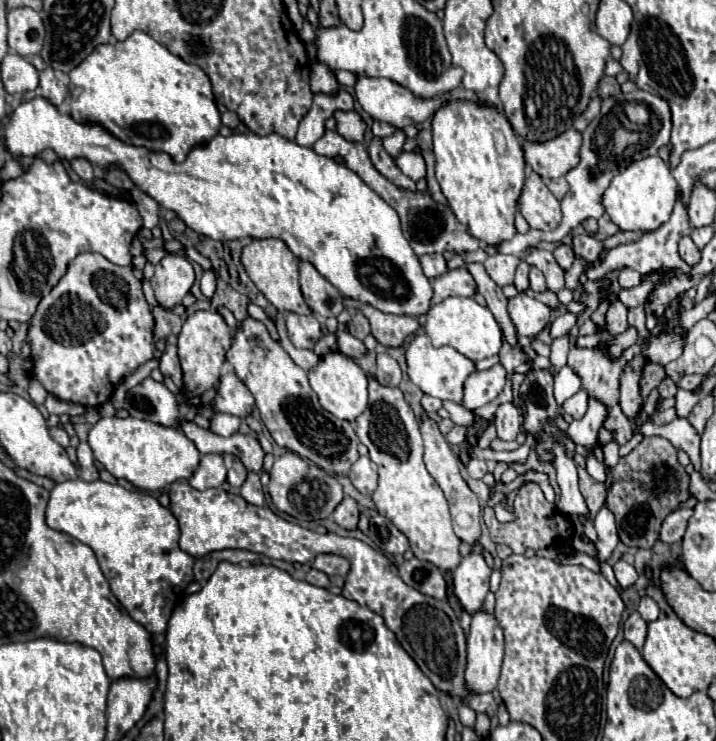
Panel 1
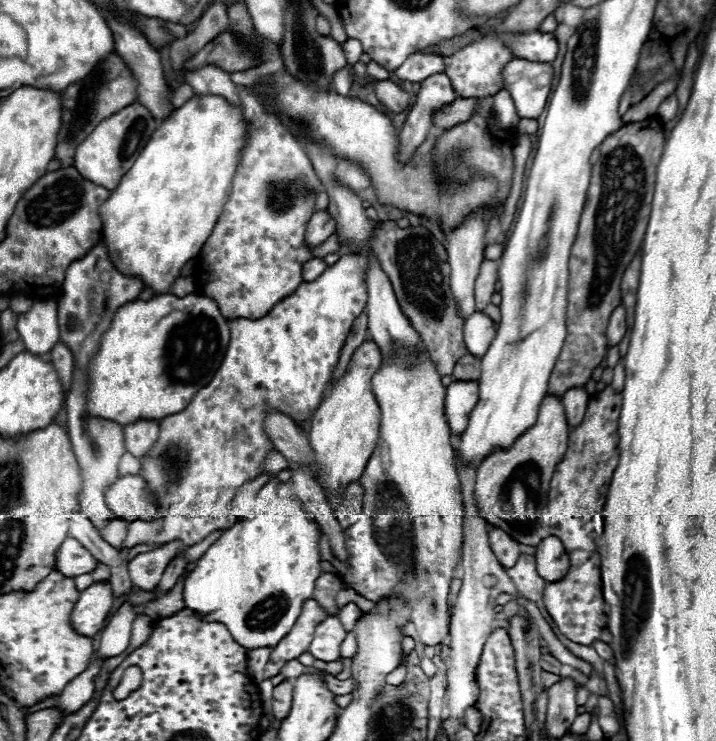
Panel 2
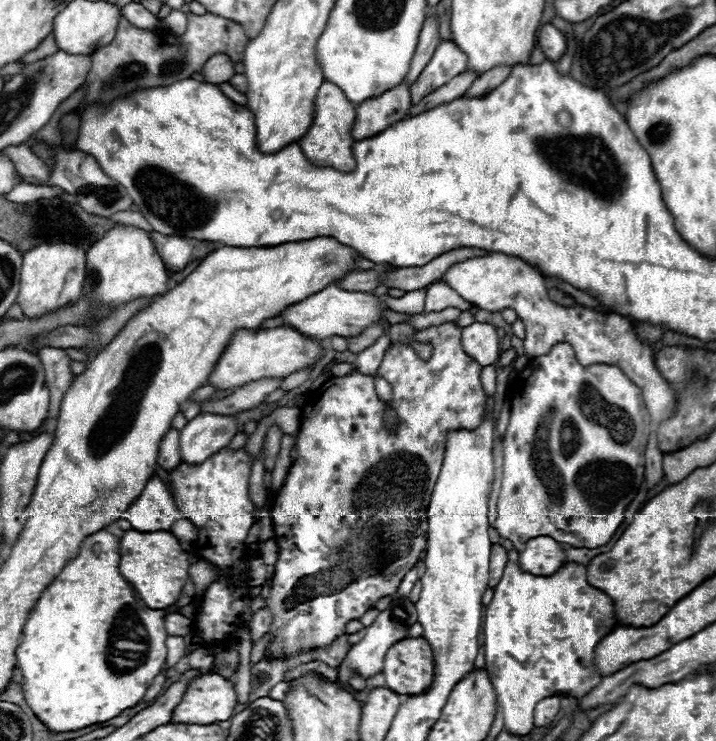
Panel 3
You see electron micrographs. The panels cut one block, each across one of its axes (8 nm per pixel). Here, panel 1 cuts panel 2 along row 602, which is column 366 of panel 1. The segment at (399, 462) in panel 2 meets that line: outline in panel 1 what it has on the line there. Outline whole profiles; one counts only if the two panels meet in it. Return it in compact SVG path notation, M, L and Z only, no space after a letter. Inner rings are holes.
M368 380L368 392L368 408L356 418L356 436L378 466L378 488L370 496L374 508L378 514L392 520L392 524L408 538L410 550L418 560L436 564L442 572L452 572L462 560L460 540L452 530L448 502L424 466L424 444L416 416L400 388L388 388L376 380Z

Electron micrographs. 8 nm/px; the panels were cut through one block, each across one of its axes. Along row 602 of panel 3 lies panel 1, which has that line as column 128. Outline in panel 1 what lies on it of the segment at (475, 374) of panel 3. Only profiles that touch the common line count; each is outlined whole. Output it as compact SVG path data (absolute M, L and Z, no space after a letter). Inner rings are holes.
M82 252L68 264L68 272L52 288L48 296L38 304L36 314L30 320L28 342L32 344L32 376L60 400L76 402L82 406L100 406L126 376L130 376L140 364L154 356L152 344L152 308L148 306L140 280L132 274L132 268L118 266L96 252Z

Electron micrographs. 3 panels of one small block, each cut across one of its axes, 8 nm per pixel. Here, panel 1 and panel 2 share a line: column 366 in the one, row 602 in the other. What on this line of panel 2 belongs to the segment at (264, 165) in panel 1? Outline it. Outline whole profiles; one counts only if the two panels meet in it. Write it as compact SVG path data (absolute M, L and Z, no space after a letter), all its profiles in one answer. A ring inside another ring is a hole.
M282 484L270 512L260 512L254 518L242 520L234 528L226 530L194 564L190 576L184 582L186 608L194 610L196 616L206 622L224 624L230 630L232 638L246 650L276 646L292 630L294 622L300 616L302 604L314 594L316 580L322 574L320 536L320 524L312 514L308 514L302 500L292 490L292 484Z

